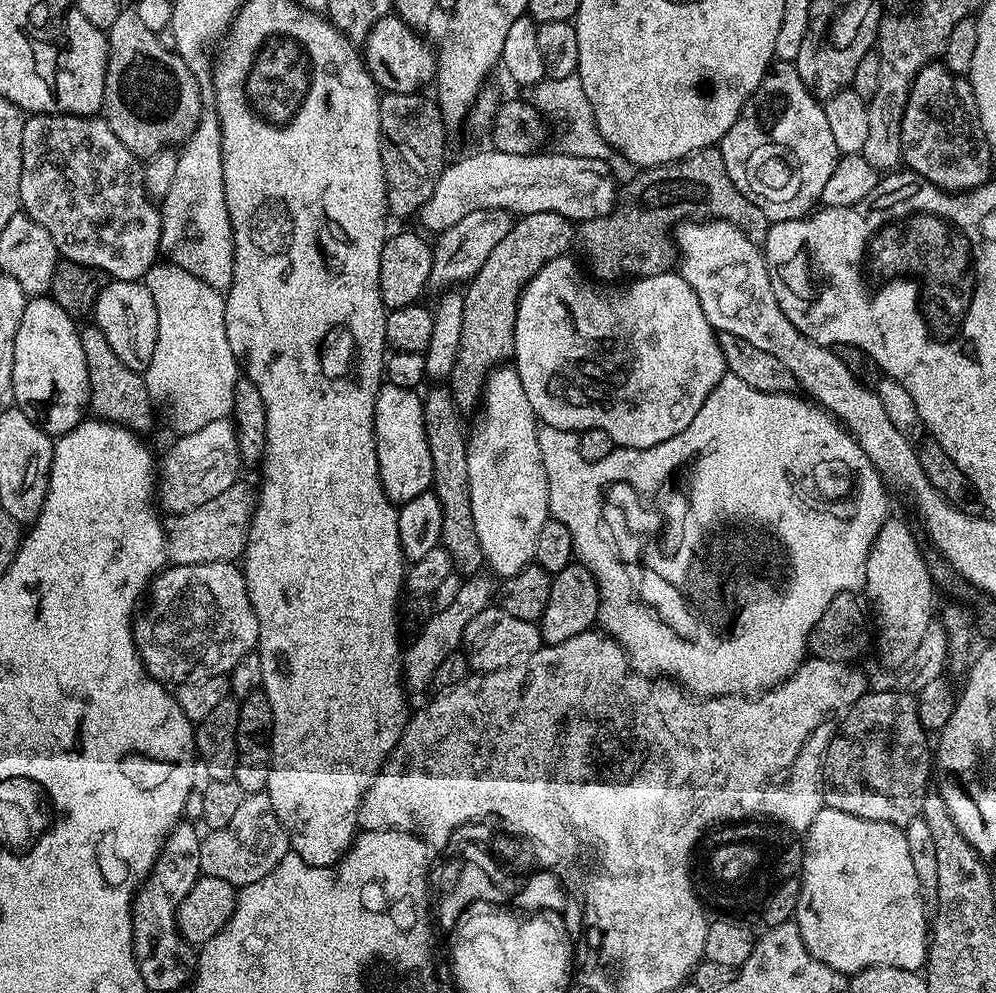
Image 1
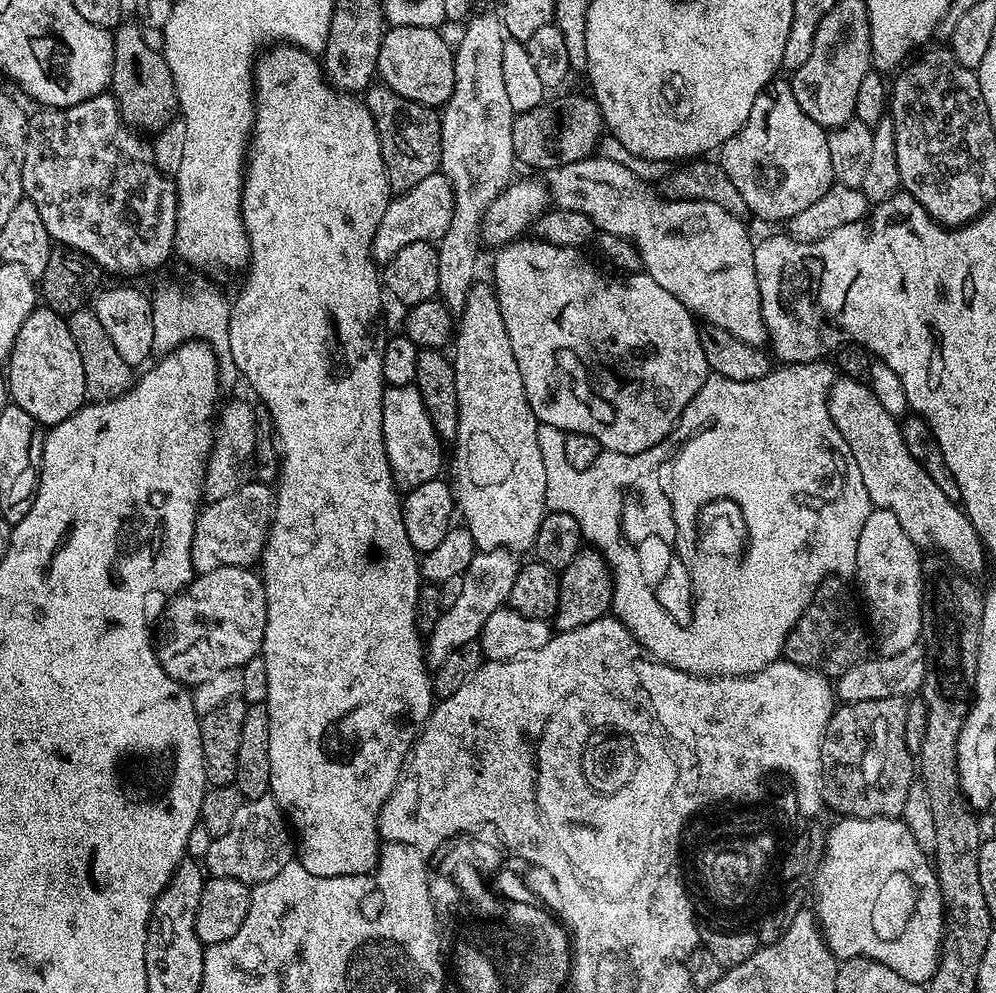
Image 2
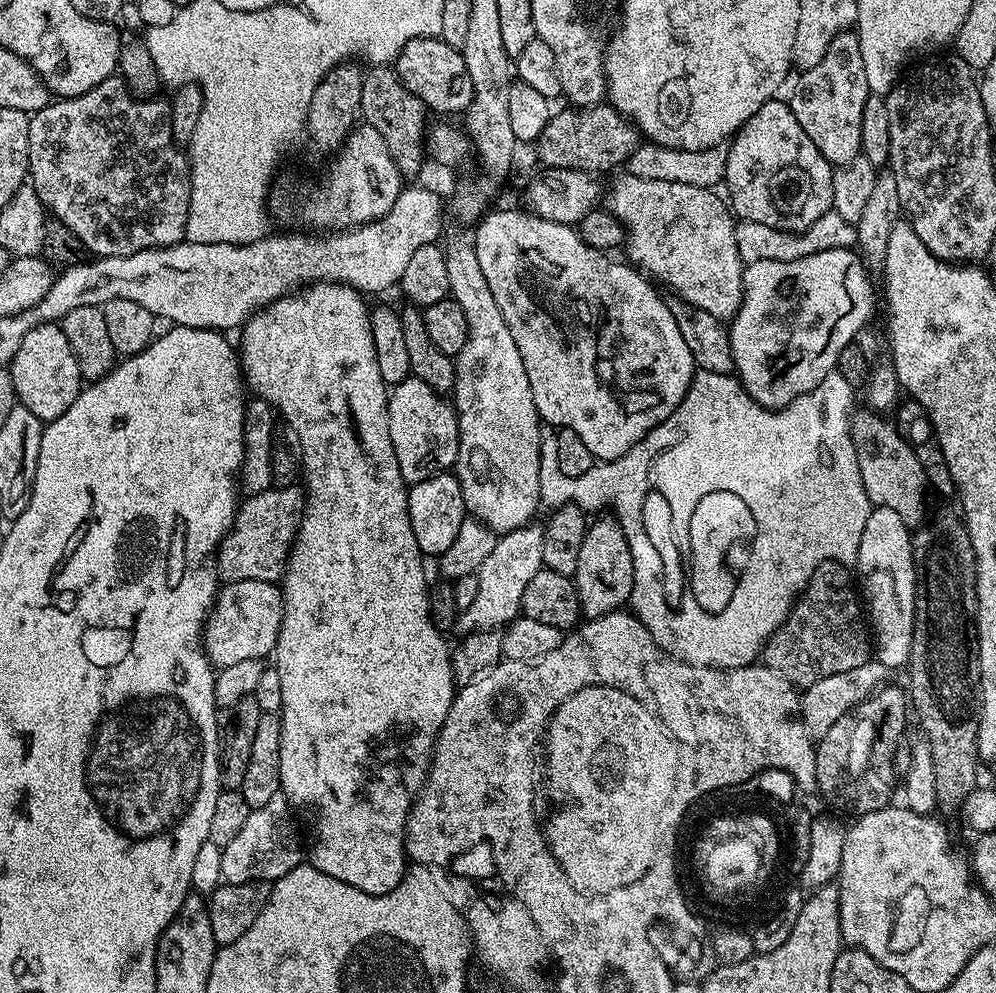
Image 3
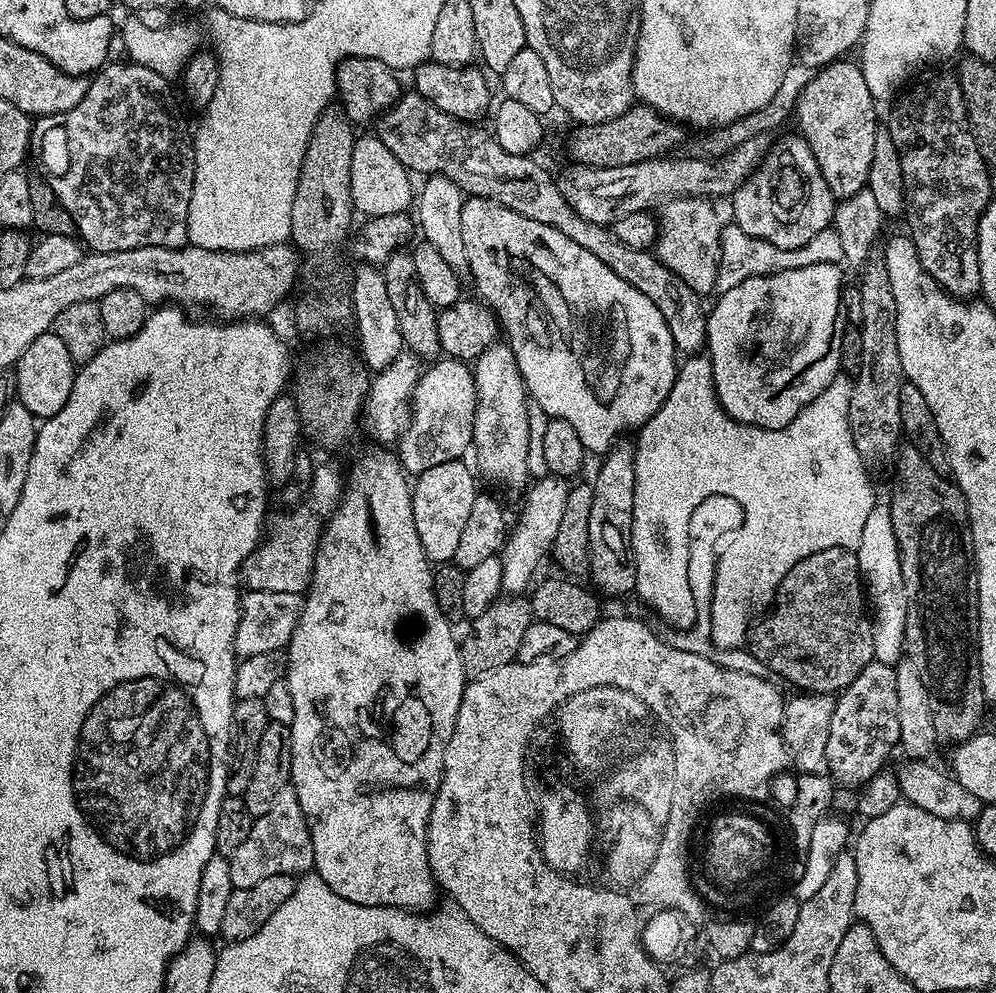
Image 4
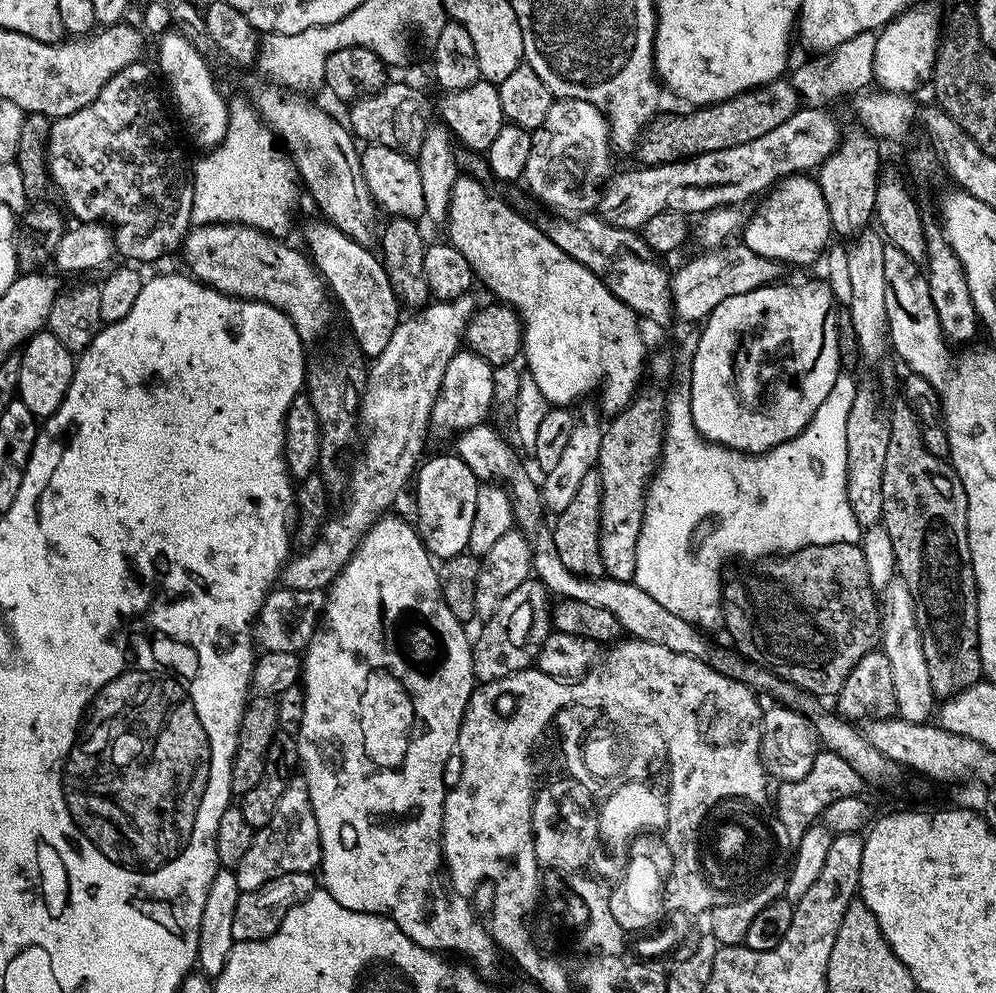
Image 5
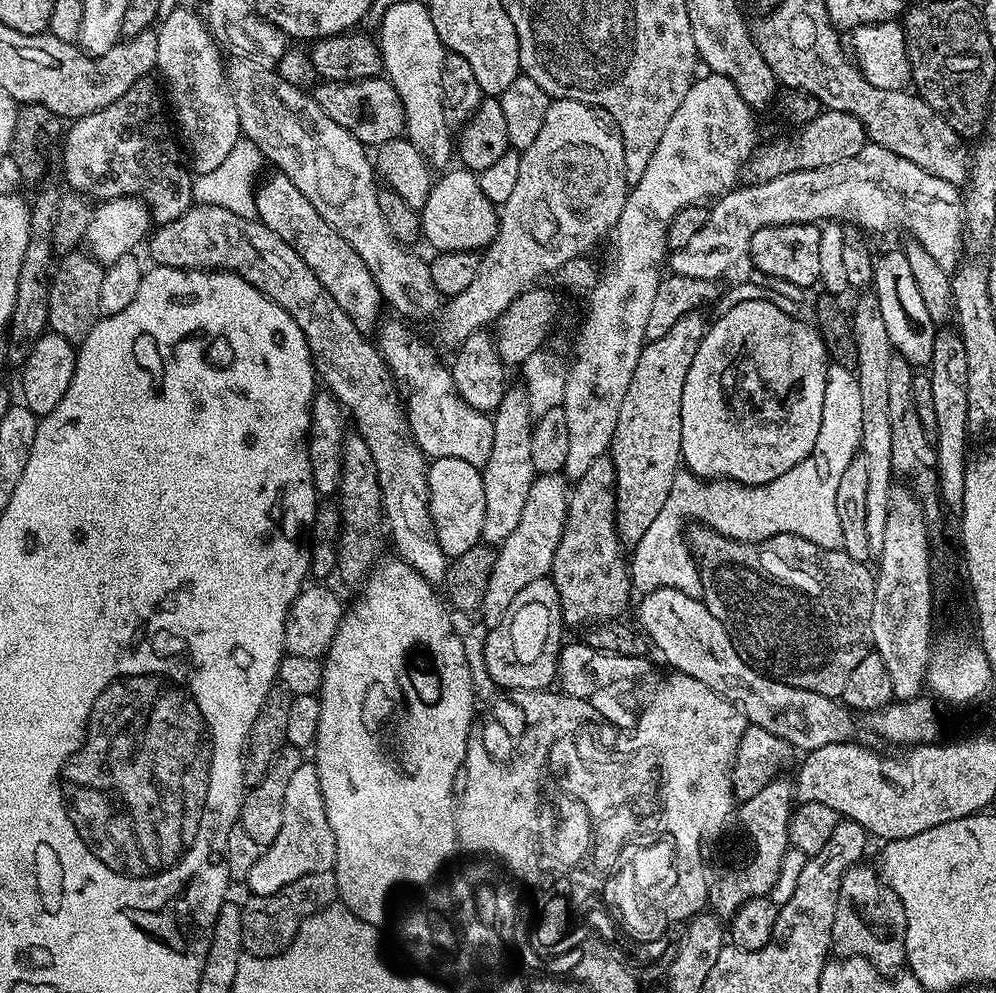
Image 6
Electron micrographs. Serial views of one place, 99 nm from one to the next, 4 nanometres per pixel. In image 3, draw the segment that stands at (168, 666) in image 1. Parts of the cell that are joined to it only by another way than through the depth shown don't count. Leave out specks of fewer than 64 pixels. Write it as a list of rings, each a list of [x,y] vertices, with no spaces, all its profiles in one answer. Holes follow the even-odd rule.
[[[242,580],[225,583],[217,591],[216,603],[204,622],[204,653],[217,669],[246,662],[246,658],[264,660],[276,651],[278,630],[284,617],[284,593],[273,582]]]

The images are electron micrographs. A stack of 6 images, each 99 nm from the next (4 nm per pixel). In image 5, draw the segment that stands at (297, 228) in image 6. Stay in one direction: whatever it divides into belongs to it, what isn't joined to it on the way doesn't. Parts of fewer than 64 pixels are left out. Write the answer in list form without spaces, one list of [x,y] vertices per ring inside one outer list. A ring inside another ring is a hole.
[[[315,219],[304,228],[303,247],[335,303],[344,310],[344,316],[352,327],[351,339],[363,350],[365,357],[375,358],[386,350],[402,319],[402,305],[396,299],[394,286],[390,286],[383,259],[369,245],[354,242],[327,220]]]

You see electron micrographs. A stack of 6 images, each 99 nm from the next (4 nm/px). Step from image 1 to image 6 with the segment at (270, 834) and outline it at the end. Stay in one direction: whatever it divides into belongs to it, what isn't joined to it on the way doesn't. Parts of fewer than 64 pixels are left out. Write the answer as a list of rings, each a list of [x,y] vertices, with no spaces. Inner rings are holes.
[[[301,762],[286,786],[286,802],[282,802],[282,827],[278,829],[278,838],[266,845],[258,862],[251,867],[246,881],[247,891],[254,896],[269,896],[282,890],[282,886],[290,886],[290,882],[298,882],[298,878],[306,874],[331,872],[335,866],[336,839],[326,818],[318,770],[315,763]]]

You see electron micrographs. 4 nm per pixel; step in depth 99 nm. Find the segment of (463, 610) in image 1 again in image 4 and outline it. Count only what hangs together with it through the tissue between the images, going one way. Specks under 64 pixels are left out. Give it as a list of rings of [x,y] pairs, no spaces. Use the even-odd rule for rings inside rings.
[[[544,474],[537,484],[532,482],[527,485],[528,497],[524,500],[524,513],[517,524],[511,525],[503,549],[499,553],[502,562],[502,589],[505,593],[523,593],[523,588],[527,589],[533,583],[532,575],[539,570],[544,554],[549,553],[554,542],[554,534],[558,534],[562,513],[566,510],[569,487],[569,481],[565,477],[551,474]]]

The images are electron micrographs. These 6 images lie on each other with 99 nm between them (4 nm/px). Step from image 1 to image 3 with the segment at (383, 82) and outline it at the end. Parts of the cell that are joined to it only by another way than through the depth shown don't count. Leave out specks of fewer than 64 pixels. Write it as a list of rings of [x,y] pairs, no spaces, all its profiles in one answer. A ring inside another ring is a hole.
[[[439,36],[414,38],[398,54],[394,67],[398,78],[406,86],[406,90],[410,90],[410,94],[418,97],[425,108],[433,113],[463,114],[468,111],[472,101],[472,83],[461,49],[450,46]]]

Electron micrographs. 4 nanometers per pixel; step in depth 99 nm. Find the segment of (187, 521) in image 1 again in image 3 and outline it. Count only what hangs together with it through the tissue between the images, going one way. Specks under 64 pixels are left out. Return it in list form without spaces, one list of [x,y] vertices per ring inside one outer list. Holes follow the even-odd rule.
[[[273,486],[264,492],[245,495],[239,501],[232,528],[224,535],[224,541],[216,552],[219,579],[229,584],[242,580],[279,581],[288,565],[288,552],[296,540],[300,520],[304,517],[305,499],[305,493],[296,486]]]

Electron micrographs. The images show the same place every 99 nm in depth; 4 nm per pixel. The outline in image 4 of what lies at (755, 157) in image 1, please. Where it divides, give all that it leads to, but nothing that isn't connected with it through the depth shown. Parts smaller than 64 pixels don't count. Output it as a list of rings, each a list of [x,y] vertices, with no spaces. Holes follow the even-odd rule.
[[[799,134],[788,136],[777,144],[775,141],[774,150],[765,155],[755,172],[732,193],[730,203],[731,219],[743,232],[779,248],[806,246],[814,234],[832,224],[834,211],[830,186],[826,186],[826,178],[822,178],[822,170],[818,170],[810,146]]]

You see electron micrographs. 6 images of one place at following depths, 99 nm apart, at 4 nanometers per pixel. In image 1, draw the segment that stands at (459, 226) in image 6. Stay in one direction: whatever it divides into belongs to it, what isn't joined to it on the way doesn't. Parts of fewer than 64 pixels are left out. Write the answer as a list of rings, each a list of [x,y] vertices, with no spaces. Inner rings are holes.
[[[565,254],[539,265],[519,289],[518,299],[515,301],[516,321],[512,335],[514,367],[518,378],[522,378],[522,390],[526,390],[526,399],[535,410],[537,421],[541,425],[549,424],[558,430],[577,434],[591,428],[606,430],[606,434],[610,434],[613,445],[622,448],[649,448],[674,438],[674,434],[690,426],[694,414],[698,414],[710,390],[714,390],[714,386],[718,386],[718,382],[726,374],[724,355],[720,349],[717,333],[710,326],[706,314],[702,314],[702,308],[695,294],[692,293],[692,287],[678,274],[672,273],[671,276],[671,271],[665,270],[658,276],[642,276],[633,279],[625,283],[628,284],[625,288],[612,288],[616,286],[605,286],[587,275],[584,277],[580,273],[579,266],[571,260],[572,258],[571,255]]]

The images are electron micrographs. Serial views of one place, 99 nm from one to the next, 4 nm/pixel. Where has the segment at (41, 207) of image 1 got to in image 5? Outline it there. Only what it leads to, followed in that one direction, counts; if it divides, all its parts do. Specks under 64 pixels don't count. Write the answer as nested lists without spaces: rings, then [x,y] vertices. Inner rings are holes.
[[[144,62],[118,70],[118,74],[102,86],[98,98],[94,98],[90,106],[82,106],[82,110],[74,114],[55,117],[48,139],[48,169],[63,203],[68,203],[67,211],[72,211],[77,221],[111,226],[114,229],[115,251],[128,259],[125,261],[140,266],[170,255],[175,248],[177,251],[193,227],[190,160],[188,164],[176,141],[176,132],[164,109],[164,100],[156,89],[154,72],[153,76]]]

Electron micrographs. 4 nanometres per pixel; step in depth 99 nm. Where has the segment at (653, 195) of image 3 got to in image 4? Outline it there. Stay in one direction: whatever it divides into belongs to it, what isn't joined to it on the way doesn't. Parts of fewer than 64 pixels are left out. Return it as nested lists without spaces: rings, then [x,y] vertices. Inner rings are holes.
[[[673,196],[663,201],[658,212],[654,255],[697,294],[711,293],[716,286],[722,219],[712,204],[711,199],[702,196]]]

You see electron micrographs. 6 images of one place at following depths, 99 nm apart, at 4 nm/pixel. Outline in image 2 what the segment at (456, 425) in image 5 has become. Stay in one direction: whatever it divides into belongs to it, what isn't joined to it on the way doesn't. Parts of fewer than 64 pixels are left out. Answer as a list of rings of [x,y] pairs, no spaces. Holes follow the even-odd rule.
[[[415,384],[385,387],[382,398],[382,434],[392,477],[401,493],[406,494],[422,486],[422,482],[430,482],[441,475],[445,445],[430,422],[430,414]]]

